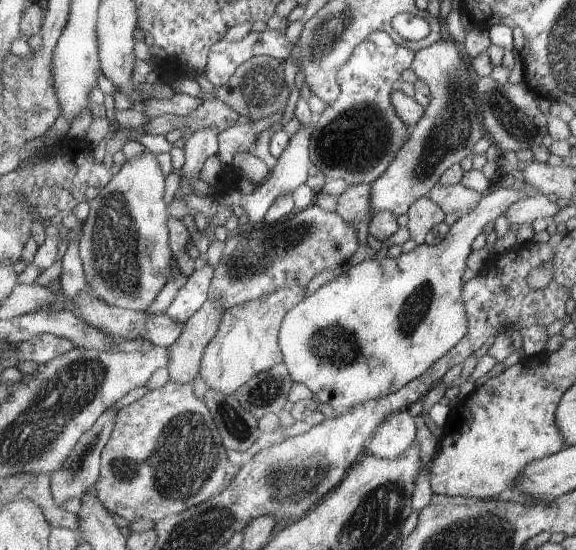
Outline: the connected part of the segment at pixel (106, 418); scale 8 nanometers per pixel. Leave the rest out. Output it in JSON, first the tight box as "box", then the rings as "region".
{"box":[52,408,118,506],"region":[[[109,408],[96,421],[96,424],[81,437],[80,443],[76,445],[63,468],[52,475],[52,495],[59,506],[63,505],[67,499],[73,499],[73,497],[81,500],[87,490],[98,482],[102,466],[102,453],[106,449],[111,434],[114,432],[118,411],[117,408]]]}

